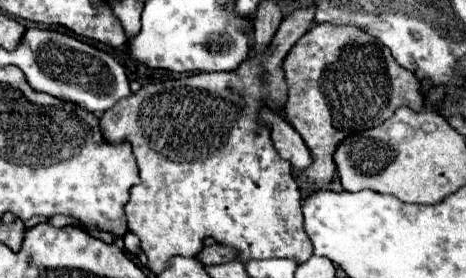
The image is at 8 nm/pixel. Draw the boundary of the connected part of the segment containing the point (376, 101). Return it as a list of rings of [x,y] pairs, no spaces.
[[[316,23],[308,33],[304,33],[294,49],[286,55],[284,63],[284,79],[288,85],[288,97],[284,103],[284,119],[300,133],[304,143],[310,149],[312,163],[310,169],[304,169],[302,175],[314,187],[326,187],[336,171],[332,155],[336,145],[350,133],[364,131],[368,127],[376,127],[390,119],[398,107],[410,107],[414,111],[424,109],[424,95],[420,79],[396,63],[386,45],[380,45],[372,35],[364,33],[360,27],[352,25],[332,25],[332,23]]]

